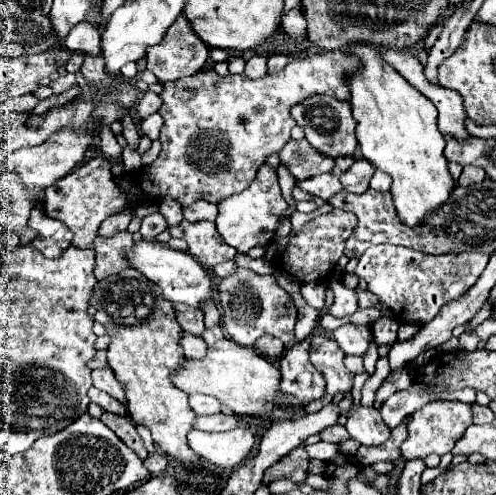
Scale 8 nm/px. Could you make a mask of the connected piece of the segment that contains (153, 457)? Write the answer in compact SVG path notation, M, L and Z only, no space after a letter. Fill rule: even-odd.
M151 453L151 455L147 455L147 459L143 463L151 471L151 475L161 475L167 467L167 457L161 455L161 453Z

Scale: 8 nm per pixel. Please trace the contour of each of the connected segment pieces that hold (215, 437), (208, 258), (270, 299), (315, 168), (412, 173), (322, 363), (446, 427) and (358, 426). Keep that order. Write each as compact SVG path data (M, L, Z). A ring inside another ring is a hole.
M243 425L225 433L205 433L195 429L187 435L187 439L197 455L203 455L203 459L221 469L241 465L249 457L249 451L255 443L253 433Z
M207 223L205 229L203 227L201 229L195 229L193 225L191 225L191 229L179 229L179 225L177 225L177 227L171 229L171 235L187 241L189 253L205 269L215 267L215 265L219 265L219 263L223 263L227 259L233 259L237 255L235 247L223 243L221 235L217 237L215 223Z
M237 269L233 275L219 281L217 291L223 327L235 343L253 347L255 341L265 333L279 337L281 341L289 341L289 333L293 333L293 317L297 317L297 311L289 293L277 285L273 275L259 275L251 269Z
M291 139L279 153L281 161L287 165L287 169L295 175L295 179L307 179L321 173L331 173L335 167L335 159L327 155L319 155L305 139L295 141Z
M355 45L347 51L363 59L363 69L351 75L351 109L357 121L361 155L371 165L391 175L391 197L397 215L405 225L415 227L423 223L429 213L439 211L455 189L455 179L443 155L445 137L437 127L437 109L387 65L371 45Z
M315 333L315 345L311 347L311 363L323 373L329 395L337 395L337 391L351 391L353 373L345 369L343 351L335 343L335 339Z
M433 401L415 411L409 417L409 437L401 445L401 455L405 459L415 459L415 457L427 457L429 453L435 455L445 455L453 449L455 441L461 439L465 429L473 423L473 413L471 413L471 403L461 403L461 401Z
M359 407L357 411L353 411L347 419L347 431L353 439L357 439L363 445L379 445L385 443L389 439L389 427L383 423L381 415L377 409L365 409Z

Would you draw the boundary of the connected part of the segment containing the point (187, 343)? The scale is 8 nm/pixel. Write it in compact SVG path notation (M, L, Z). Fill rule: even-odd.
M189 333L183 335L181 347L185 349L185 357L187 359L203 359L203 355L207 353L205 341L201 337L195 337L195 335L189 335Z

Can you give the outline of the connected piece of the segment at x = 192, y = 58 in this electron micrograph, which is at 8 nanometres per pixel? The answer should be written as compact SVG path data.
M179 15L163 41L147 49L147 69L157 75L159 83L167 83L201 71L207 57L209 47L195 35L187 17Z

